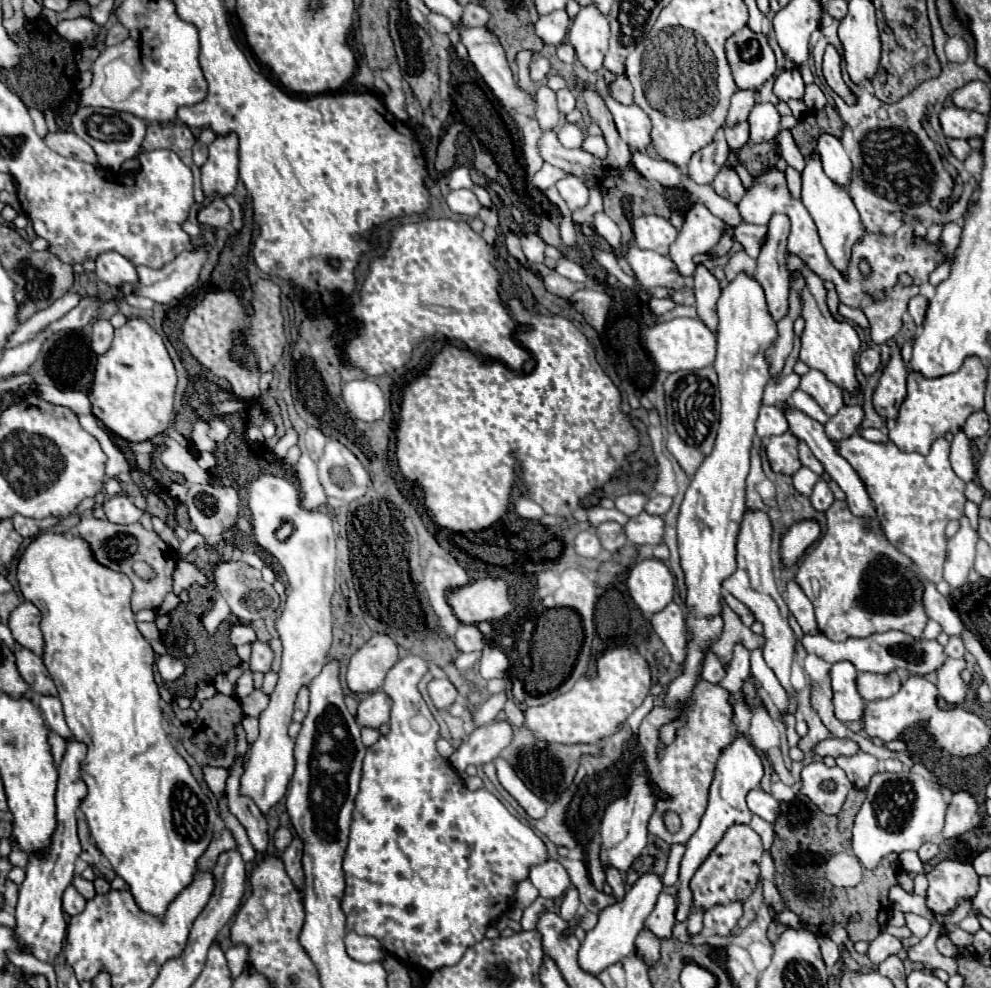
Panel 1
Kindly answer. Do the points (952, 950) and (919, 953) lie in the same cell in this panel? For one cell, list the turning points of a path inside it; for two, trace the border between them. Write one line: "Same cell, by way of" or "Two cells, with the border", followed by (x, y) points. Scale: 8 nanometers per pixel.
Two cells, with the border (940, 936), (936, 941), (937, 950), (944, 957), (956, 959)

